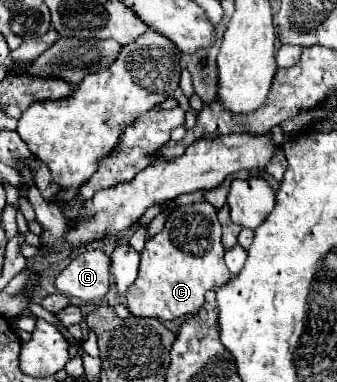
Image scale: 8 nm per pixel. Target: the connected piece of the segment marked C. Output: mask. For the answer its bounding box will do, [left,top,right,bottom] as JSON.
[125,202,231,320]

